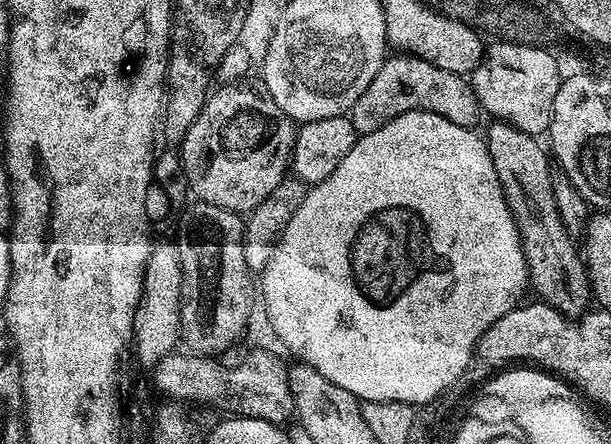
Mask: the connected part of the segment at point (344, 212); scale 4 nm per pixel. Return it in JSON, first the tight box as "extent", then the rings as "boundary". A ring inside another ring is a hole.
{"extent":[261,111,529,405],"boundary":[[[410,111],[409,113],[401,113],[401,117],[393,117],[393,121],[381,125],[381,129],[377,129],[373,133],[359,135],[356,138],[353,149],[349,149],[349,153],[345,153],[345,157],[341,157],[341,165],[337,165],[337,169],[333,169],[333,173],[329,173],[329,177],[325,181],[314,184],[304,194],[297,213],[293,213],[293,217],[287,222],[286,227],[282,228],[281,238],[274,248],[271,260],[261,273],[261,278],[263,278],[263,303],[267,306],[267,319],[271,322],[271,327],[275,330],[276,337],[296,354],[295,357],[298,360],[309,364],[313,369],[317,369],[317,373],[321,373],[321,377],[329,377],[329,381],[333,381],[333,385],[341,385],[341,389],[349,389],[349,393],[353,393],[355,398],[360,401],[401,401],[412,405],[434,402],[439,394],[450,391],[451,388],[454,388],[459,383],[457,381],[466,373],[467,366],[471,363],[471,358],[473,360],[476,358],[479,342],[485,332],[498,319],[505,317],[515,307],[520,306],[525,299],[523,294],[529,291],[527,253],[523,250],[523,241],[519,238],[519,230],[513,221],[513,213],[505,201],[505,193],[501,189],[501,181],[497,177],[497,169],[493,169],[493,157],[489,157],[489,149],[484,136],[480,132],[478,135],[477,132],[478,130],[470,127],[453,125],[453,121],[449,121],[437,113]]]}

